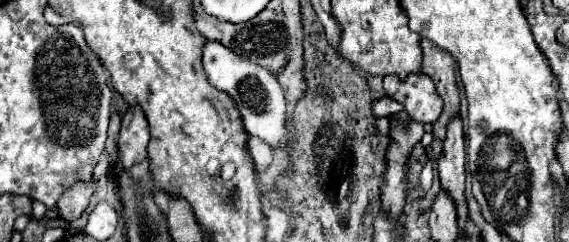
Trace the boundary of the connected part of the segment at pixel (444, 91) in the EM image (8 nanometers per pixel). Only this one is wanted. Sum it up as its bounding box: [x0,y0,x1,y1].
[420,39,460,141]

